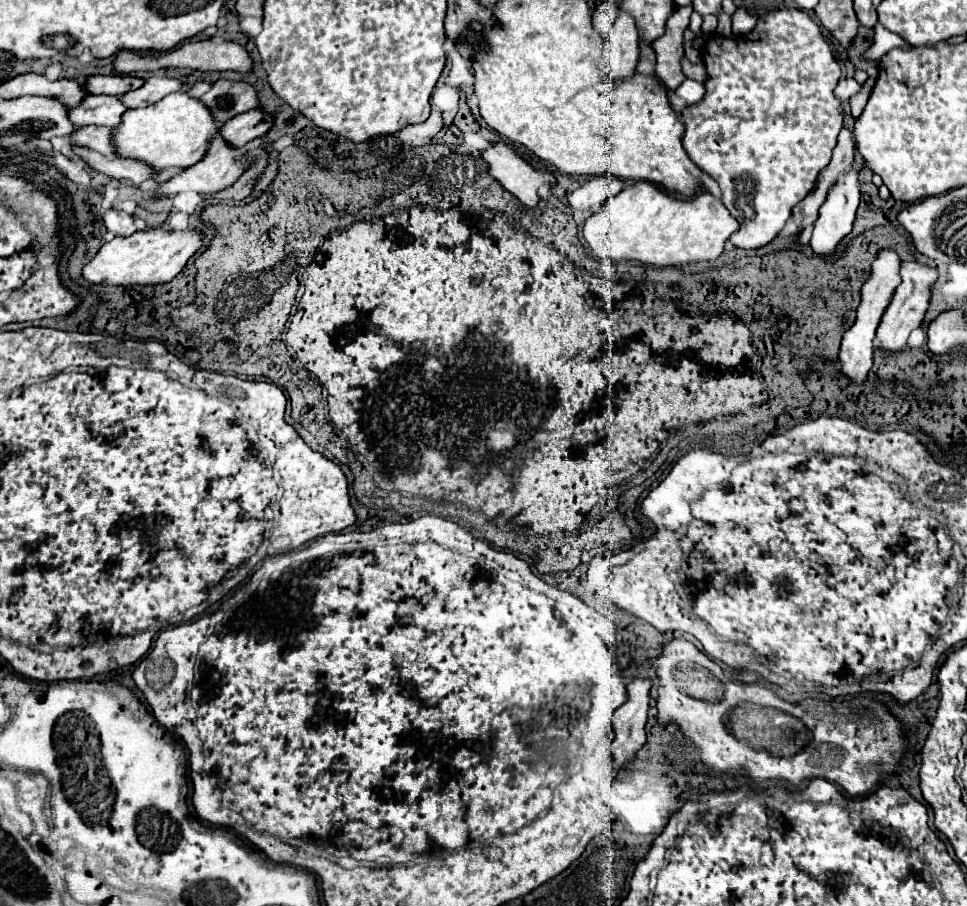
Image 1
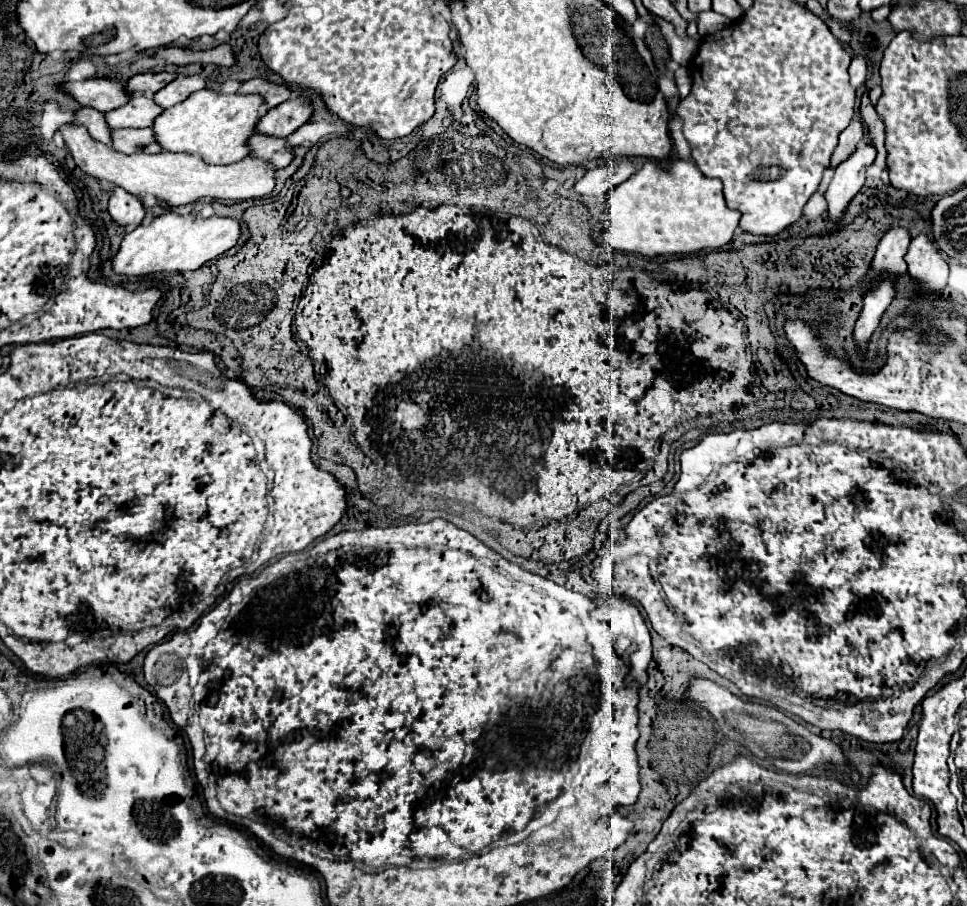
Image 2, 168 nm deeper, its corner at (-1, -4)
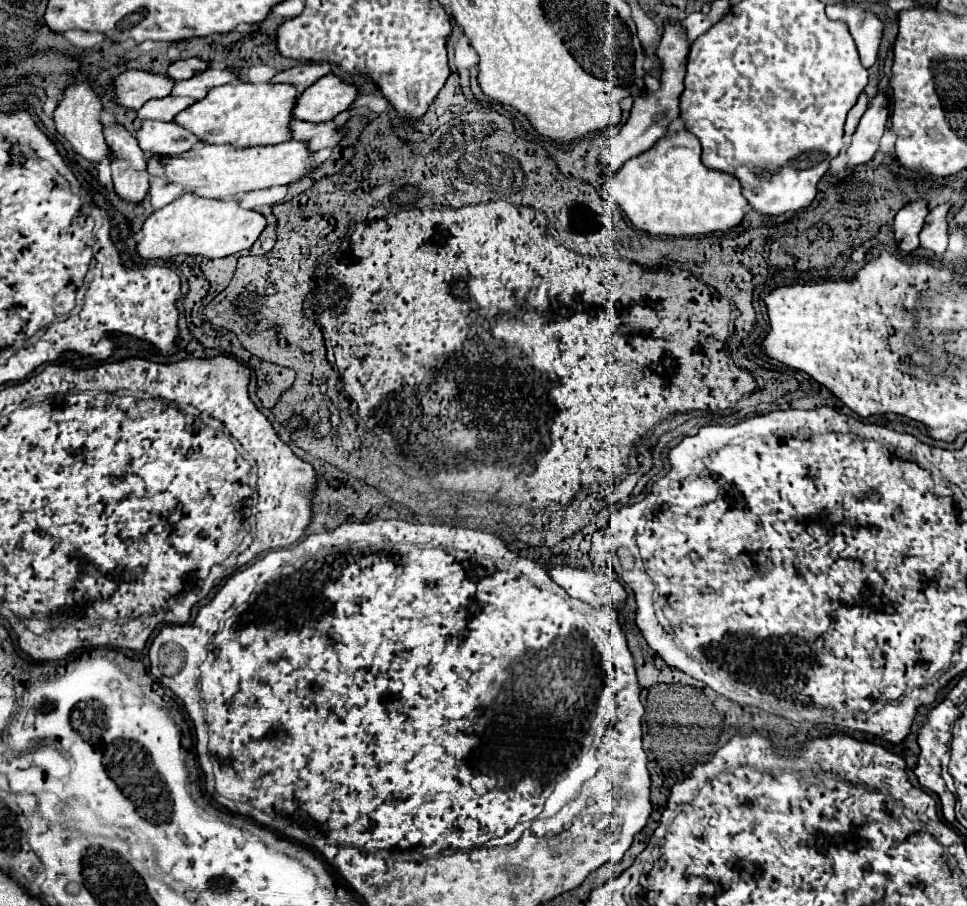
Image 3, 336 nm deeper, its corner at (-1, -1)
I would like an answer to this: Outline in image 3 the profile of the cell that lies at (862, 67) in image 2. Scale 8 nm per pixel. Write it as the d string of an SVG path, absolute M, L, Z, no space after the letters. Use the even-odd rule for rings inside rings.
M827 5L827 17L845 21L849 25L849 31L857 43L861 63L863 67L871 67L877 61L877 51L883 35L883 21L871 13L869 9L861 9L859 5Z

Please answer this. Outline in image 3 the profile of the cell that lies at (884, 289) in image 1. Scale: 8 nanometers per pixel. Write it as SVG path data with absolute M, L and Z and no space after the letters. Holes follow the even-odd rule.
M917 199L905 205L893 219L895 239L899 241L899 249L903 253L911 253L919 247L919 231L923 229L925 217L929 213L929 203L925 199Z

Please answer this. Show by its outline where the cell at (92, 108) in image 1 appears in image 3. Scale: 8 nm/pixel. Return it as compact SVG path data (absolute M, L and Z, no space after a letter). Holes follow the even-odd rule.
M165 97L165 99L151 99L147 101L139 111L139 119L159 119L159 121L173 121L175 115L179 115L183 109L197 103L197 99L187 97Z

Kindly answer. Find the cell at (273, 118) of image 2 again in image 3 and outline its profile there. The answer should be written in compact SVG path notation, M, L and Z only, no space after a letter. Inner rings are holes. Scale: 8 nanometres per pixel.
M335 73L321 77L297 101L295 119L323 123L347 111L357 99L359 89L353 83L339 79Z

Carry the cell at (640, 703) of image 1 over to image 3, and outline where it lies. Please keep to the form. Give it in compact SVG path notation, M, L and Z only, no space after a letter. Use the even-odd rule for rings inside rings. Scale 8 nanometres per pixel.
M545 565L547 573L555 583L559 583L571 597L587 601L597 607L603 603L619 605L627 599L623 585L605 573L595 573L591 569L575 569L569 565Z

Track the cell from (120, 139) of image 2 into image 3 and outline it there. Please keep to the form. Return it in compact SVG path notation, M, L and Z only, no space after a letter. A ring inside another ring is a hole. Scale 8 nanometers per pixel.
M143 121L137 131L137 141L143 151L153 151L157 155L179 155L201 143L199 137L185 127L165 121Z

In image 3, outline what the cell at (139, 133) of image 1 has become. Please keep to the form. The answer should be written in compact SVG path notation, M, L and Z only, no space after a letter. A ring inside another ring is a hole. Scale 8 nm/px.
M229 83L209 91L205 99L181 111L175 123L183 125L195 133L203 143L223 145L231 143L235 147L255 147L255 145L275 145L291 139L293 109L301 89L287 83Z

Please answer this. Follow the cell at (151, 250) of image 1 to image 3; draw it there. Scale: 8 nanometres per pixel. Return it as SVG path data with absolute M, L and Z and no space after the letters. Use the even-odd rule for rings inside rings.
M183 193L173 203L157 209L143 225L143 239L137 245L137 253L143 259L165 259L179 253L205 255L209 259L227 257L245 249L251 249L265 229L267 219L263 213L243 209L237 199L215 201L195 193Z

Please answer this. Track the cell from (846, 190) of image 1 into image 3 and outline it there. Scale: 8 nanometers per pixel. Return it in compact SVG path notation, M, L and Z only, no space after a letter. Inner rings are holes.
M877 91L853 135L851 147L847 151L849 165L861 165L871 161L871 157L879 149L879 139L883 135L887 117L889 117L889 95L887 91Z

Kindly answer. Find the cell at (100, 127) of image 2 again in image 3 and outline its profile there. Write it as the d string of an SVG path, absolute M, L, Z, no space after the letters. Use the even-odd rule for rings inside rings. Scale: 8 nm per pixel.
M115 125L113 129L111 127L105 127L105 139L107 139L107 145L111 147L113 151L113 159L111 159L111 173L113 173L113 183L115 183L115 191L121 199L125 201L131 201L131 203L139 203L145 193L149 191L149 175L147 175L147 161L143 157L143 151L137 143L135 137L131 137L125 127L121 125Z

